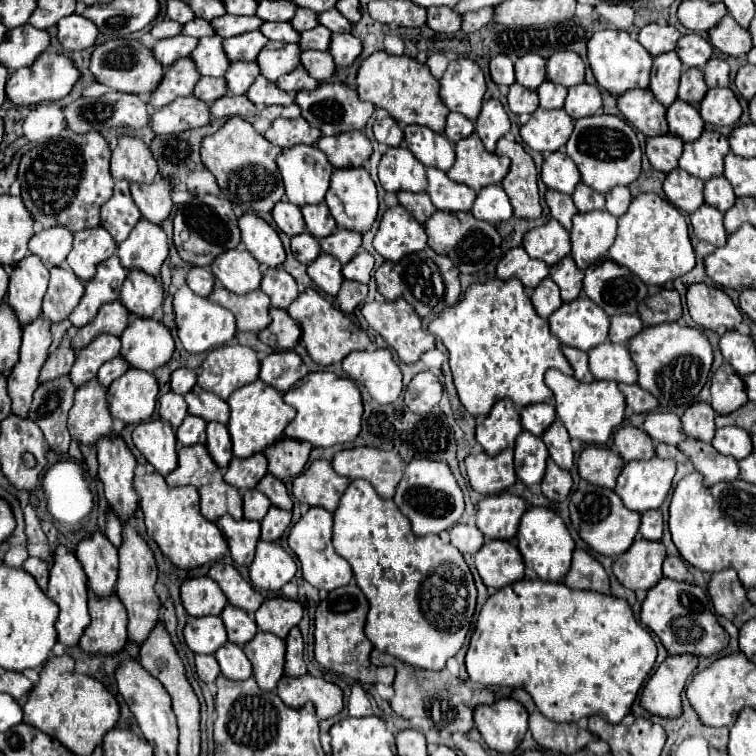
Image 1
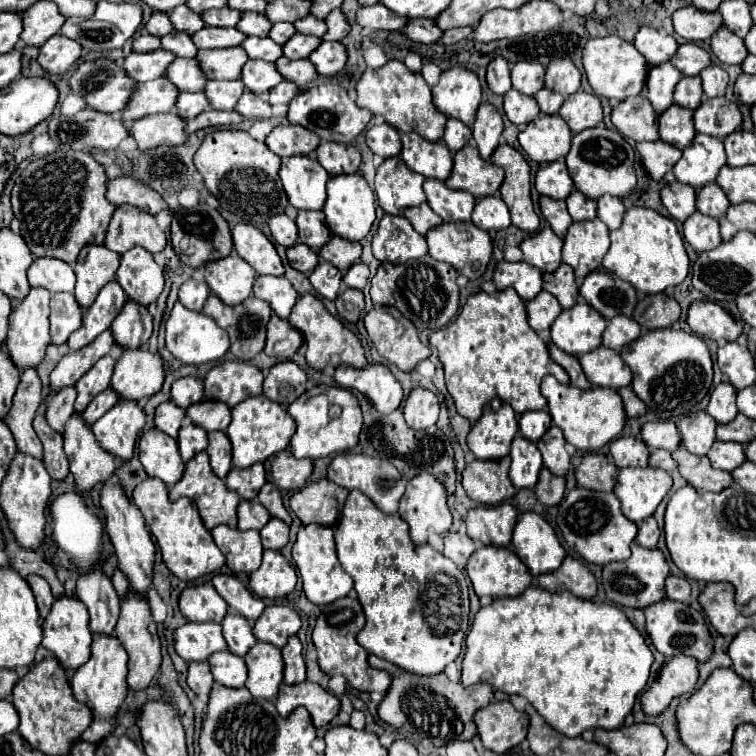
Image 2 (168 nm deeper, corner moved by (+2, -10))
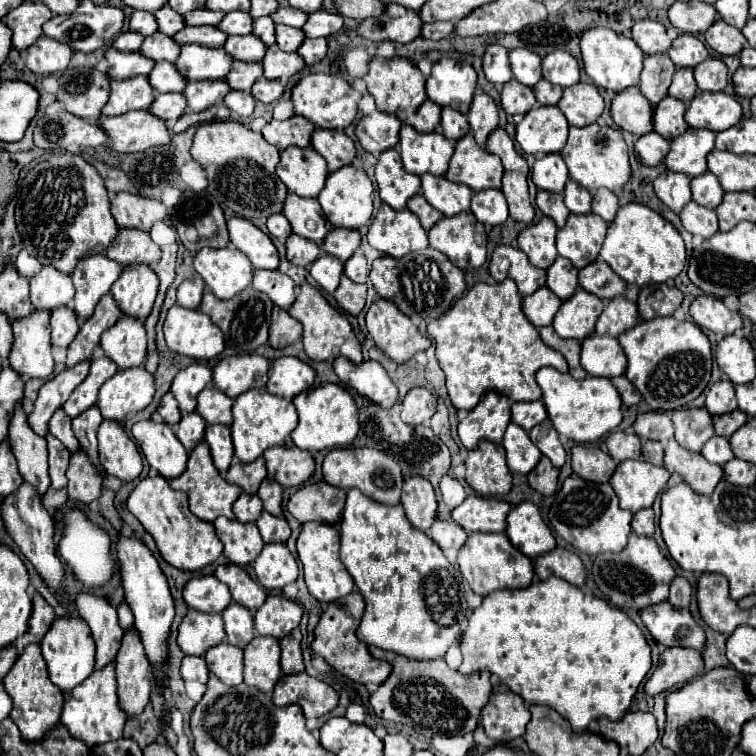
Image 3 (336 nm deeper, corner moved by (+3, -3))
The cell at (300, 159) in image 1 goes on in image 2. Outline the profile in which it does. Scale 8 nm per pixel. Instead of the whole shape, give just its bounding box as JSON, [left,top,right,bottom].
[279,156,329,210]

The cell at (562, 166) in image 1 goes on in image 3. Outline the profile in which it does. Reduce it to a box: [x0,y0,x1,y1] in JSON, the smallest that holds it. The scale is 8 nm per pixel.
[532,153,568,193]

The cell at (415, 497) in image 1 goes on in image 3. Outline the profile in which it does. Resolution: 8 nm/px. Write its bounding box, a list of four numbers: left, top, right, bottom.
[402,475,438,529]

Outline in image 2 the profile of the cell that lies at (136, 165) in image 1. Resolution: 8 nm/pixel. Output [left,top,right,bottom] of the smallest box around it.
[107,176,169,216]

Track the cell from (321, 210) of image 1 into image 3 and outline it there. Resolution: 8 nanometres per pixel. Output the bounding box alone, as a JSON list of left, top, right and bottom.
[284,195,330,245]

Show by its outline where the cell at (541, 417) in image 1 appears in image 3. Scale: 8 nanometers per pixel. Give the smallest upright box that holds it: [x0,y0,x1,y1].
[512,401,546,429]

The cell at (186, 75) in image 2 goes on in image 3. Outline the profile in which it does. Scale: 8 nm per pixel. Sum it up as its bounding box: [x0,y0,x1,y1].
[148,61,186,93]

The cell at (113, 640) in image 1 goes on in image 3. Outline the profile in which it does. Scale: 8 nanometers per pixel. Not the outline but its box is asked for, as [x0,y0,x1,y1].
[62,663,126,747]

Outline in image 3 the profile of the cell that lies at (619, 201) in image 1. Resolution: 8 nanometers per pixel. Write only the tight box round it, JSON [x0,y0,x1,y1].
[592,189,618,221]

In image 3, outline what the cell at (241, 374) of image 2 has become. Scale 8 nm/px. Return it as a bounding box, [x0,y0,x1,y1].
[212,353,268,399]

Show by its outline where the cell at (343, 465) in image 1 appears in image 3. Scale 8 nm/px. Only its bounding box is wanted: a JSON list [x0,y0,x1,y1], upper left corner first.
[324,447,402,505]

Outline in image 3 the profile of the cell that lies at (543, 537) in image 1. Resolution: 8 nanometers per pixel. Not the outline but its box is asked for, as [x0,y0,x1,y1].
[506,501,556,559]

